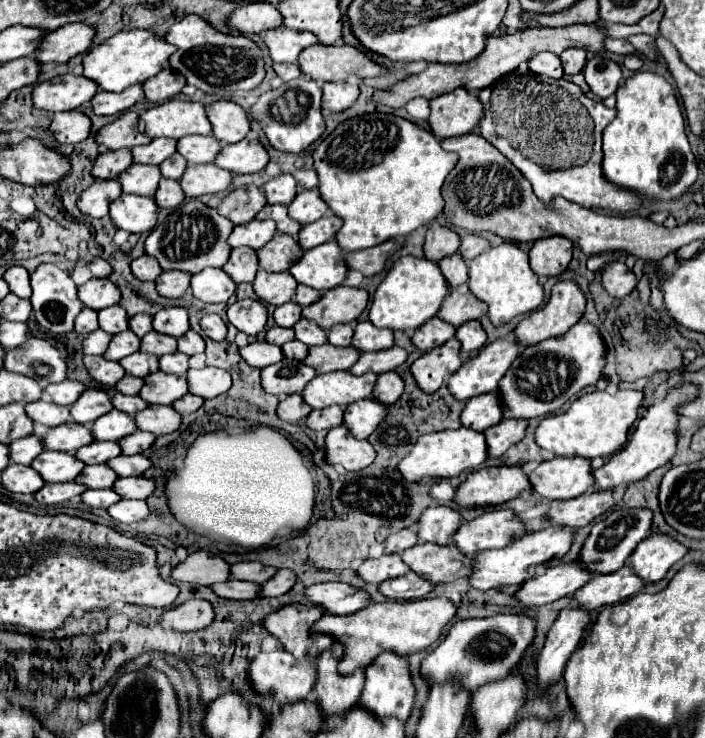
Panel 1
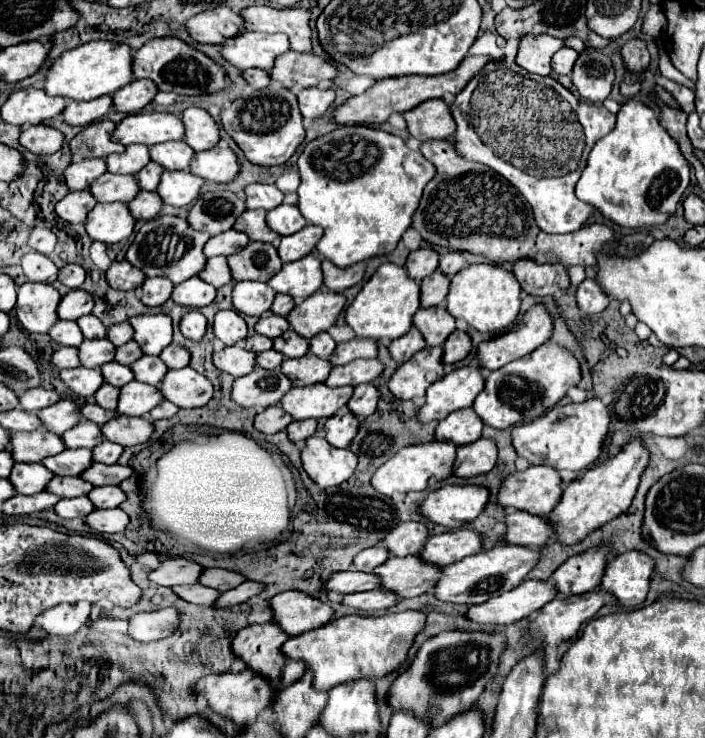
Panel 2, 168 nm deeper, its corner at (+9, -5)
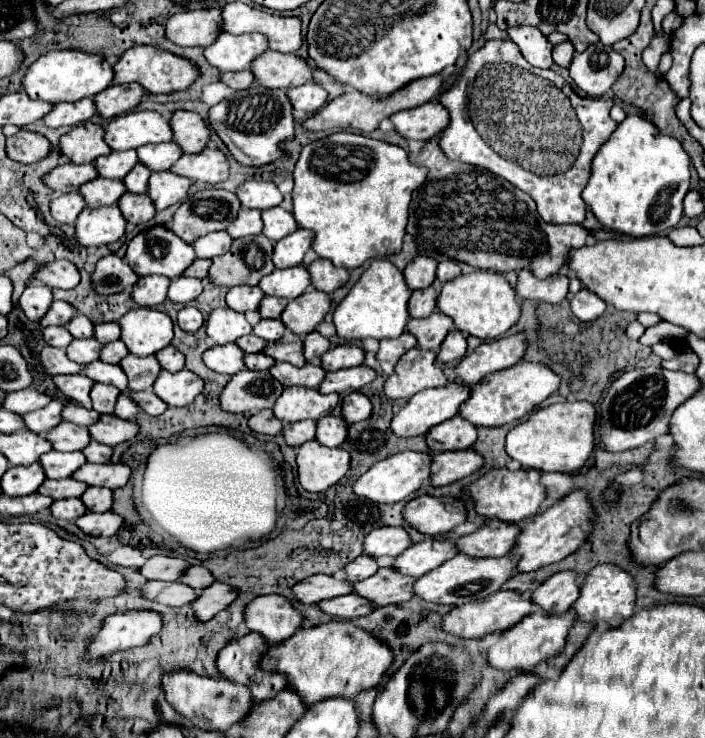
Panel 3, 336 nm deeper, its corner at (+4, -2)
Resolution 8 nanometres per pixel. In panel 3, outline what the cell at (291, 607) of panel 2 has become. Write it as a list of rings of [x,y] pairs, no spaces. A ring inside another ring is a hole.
[[[270,594],[256,596],[252,602],[248,602],[244,608],[244,622],[248,632],[264,636],[264,640],[272,646],[292,636],[298,630],[302,616],[286,598]]]

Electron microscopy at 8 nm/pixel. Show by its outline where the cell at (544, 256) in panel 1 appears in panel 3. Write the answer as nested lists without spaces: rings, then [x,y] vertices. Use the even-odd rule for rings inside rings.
[[[522,270],[518,274],[516,292],[520,298],[528,298],[534,302],[560,304],[568,294],[568,278],[562,274],[554,274],[550,278],[538,280],[532,276],[530,270]]]

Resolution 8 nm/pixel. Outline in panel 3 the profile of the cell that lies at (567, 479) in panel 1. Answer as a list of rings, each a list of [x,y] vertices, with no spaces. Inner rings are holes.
[[[492,468],[478,480],[466,484],[464,492],[474,502],[474,510],[478,516],[488,518],[488,520],[498,518],[508,524],[520,524],[522,520],[534,516],[538,506],[546,498],[546,490],[538,480],[540,480],[540,472],[536,470],[520,468],[516,472],[510,472],[508,468]]]

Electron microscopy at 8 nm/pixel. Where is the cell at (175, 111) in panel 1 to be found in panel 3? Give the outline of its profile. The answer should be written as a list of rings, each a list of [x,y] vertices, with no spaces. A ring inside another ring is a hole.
[[[128,112],[108,122],[104,142],[112,150],[132,150],[144,144],[172,140],[170,124],[158,112]]]

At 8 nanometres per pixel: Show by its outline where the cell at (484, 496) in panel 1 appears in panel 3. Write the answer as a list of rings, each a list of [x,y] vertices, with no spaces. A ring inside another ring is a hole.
[[[420,496],[410,500],[402,510],[404,520],[422,534],[444,536],[454,526],[466,522],[462,500],[448,496]]]

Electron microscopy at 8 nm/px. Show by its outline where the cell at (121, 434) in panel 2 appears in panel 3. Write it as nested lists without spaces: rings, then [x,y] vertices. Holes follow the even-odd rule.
[[[108,414],[108,416],[100,416],[100,420],[96,424],[88,426],[88,432],[90,432],[92,440],[96,440],[96,442],[116,446],[120,442],[134,438],[138,434],[138,426],[128,420],[120,420],[116,416]]]

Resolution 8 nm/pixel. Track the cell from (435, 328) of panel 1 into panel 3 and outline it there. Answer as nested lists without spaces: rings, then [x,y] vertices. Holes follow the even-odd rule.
[[[404,332],[400,338],[394,340],[380,340],[380,348],[376,352],[376,358],[380,362],[390,362],[396,364],[404,352],[416,346],[416,338],[410,332]]]

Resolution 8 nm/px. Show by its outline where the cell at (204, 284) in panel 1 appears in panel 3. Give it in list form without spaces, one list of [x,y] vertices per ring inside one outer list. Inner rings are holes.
[[[180,276],[180,278],[172,280],[170,290],[168,290],[168,298],[178,304],[190,304],[194,298],[198,298],[198,294],[202,292],[202,286],[204,286],[202,280]]]

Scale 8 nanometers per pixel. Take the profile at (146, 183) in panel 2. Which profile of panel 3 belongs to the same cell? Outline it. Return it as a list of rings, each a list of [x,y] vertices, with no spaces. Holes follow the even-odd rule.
[[[136,164],[126,176],[124,176],[124,186],[126,186],[126,192],[132,192],[132,194],[142,194],[148,186],[148,176],[152,172],[144,166],[144,164]]]

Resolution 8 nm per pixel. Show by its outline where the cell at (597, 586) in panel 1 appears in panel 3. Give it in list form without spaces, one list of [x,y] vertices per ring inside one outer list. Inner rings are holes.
[[[536,610],[528,616],[524,616],[524,620],[520,620],[512,628],[508,628],[498,638],[498,642],[488,652],[488,662],[496,670],[524,670],[524,672],[530,672],[536,664],[540,664],[540,662],[544,662],[550,656],[560,652],[560,648],[566,642],[568,630],[570,630],[570,626],[574,626],[574,622],[576,620],[574,620],[572,610],[562,614],[562,616],[554,616],[554,614],[546,614],[544,610]]]

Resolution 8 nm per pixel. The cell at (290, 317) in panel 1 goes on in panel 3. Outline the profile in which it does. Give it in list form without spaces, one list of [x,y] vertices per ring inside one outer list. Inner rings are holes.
[[[260,320],[256,326],[254,326],[254,334],[266,342],[272,342],[272,340],[280,340],[280,336],[284,334],[286,326],[280,322],[280,320]]]

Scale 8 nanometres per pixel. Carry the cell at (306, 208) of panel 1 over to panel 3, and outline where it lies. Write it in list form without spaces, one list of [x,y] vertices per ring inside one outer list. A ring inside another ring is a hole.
[[[274,206],[270,210],[264,210],[262,222],[264,222],[262,234],[268,236],[268,240],[272,240],[272,242],[278,242],[280,238],[298,230],[298,224],[296,224],[292,212],[286,212],[282,206]]]

